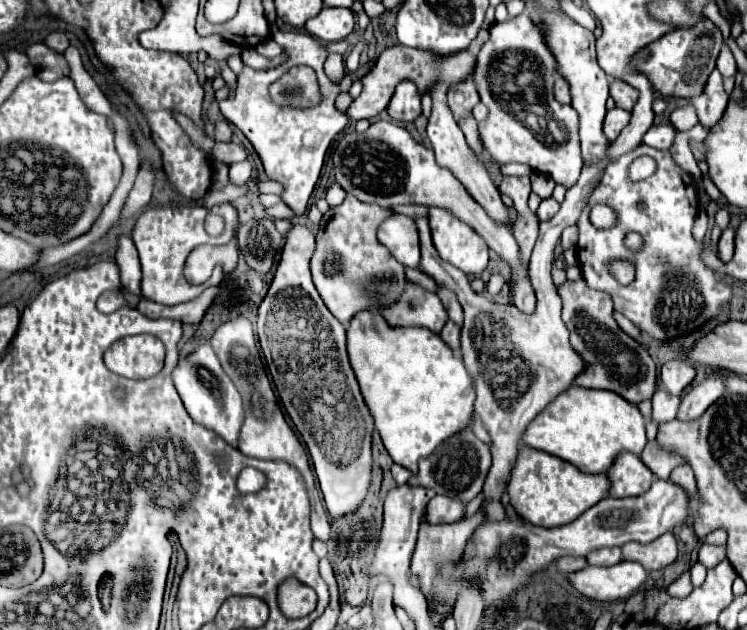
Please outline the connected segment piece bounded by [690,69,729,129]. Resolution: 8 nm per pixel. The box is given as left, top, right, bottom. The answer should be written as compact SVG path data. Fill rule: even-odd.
M713 69L704 87L703 93L690 101L695 109L703 127L710 129L723 117L723 111L729 103L729 97L723 91L721 73Z

